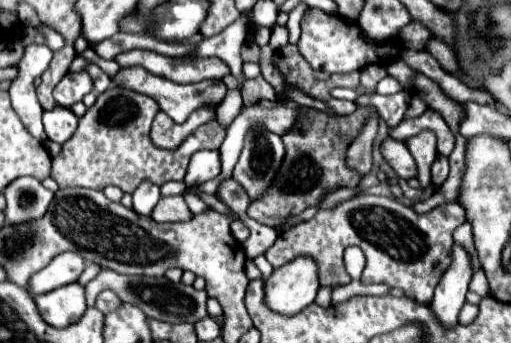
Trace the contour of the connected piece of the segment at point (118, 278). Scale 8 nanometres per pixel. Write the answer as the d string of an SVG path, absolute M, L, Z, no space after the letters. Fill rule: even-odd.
M104 269L100 271L84 289L86 289L86 305L94 307L96 295L110 287L112 291L116 291L116 295L120 297L120 301L128 301L138 305L148 317L154 319L162 319L162 321L170 321L170 323L182 323L182 321L198 321L204 317L210 317L206 311L206 299L208 293L206 289L198 291L194 287L188 287L184 283L172 283L166 277L126 277L126 275L118 275L112 269ZM194 301L194 305L192 305Z

